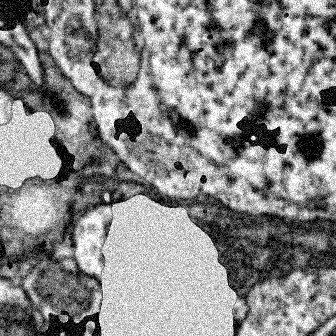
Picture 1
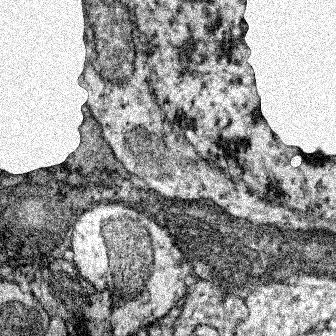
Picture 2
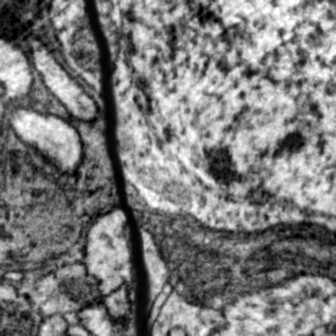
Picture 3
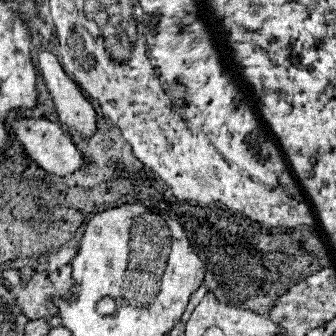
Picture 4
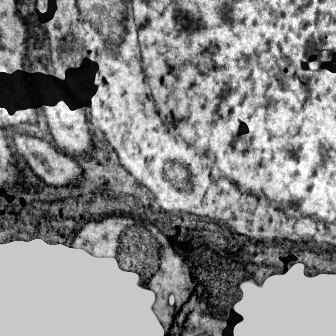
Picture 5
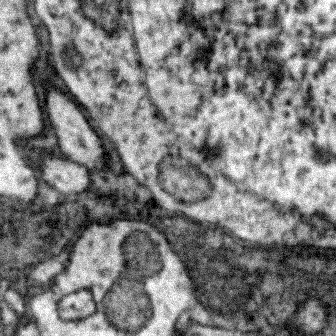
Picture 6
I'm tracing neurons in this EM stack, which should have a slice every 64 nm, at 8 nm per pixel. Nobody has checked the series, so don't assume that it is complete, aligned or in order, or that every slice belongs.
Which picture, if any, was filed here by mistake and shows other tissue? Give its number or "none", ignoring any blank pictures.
none

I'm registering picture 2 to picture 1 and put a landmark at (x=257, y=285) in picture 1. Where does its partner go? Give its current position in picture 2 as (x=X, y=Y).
(x=255, y=284)

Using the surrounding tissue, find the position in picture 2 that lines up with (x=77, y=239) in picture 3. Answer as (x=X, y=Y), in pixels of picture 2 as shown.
(x=64, y=238)

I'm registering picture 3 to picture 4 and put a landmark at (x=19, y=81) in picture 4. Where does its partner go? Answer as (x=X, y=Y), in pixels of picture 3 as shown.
(x=19, y=84)

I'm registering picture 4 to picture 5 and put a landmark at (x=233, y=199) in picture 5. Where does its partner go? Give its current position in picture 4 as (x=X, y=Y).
(x=248, y=191)

